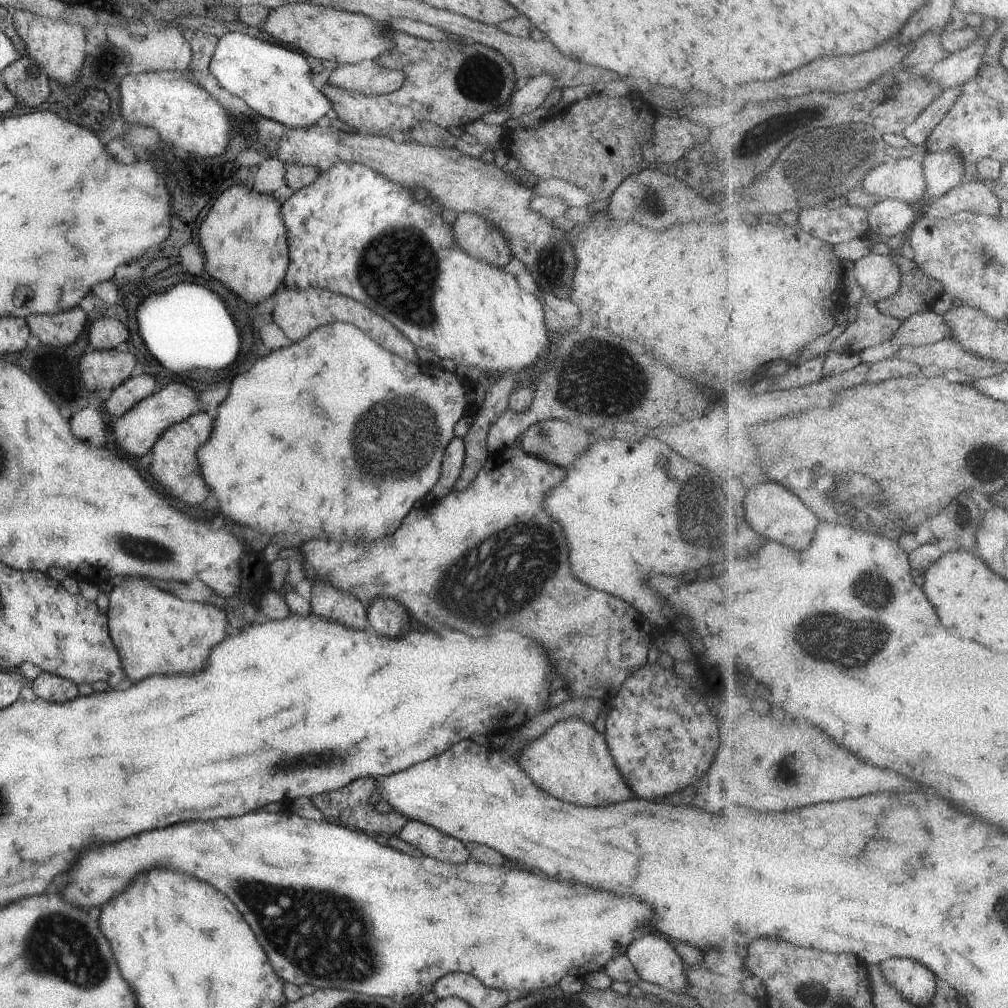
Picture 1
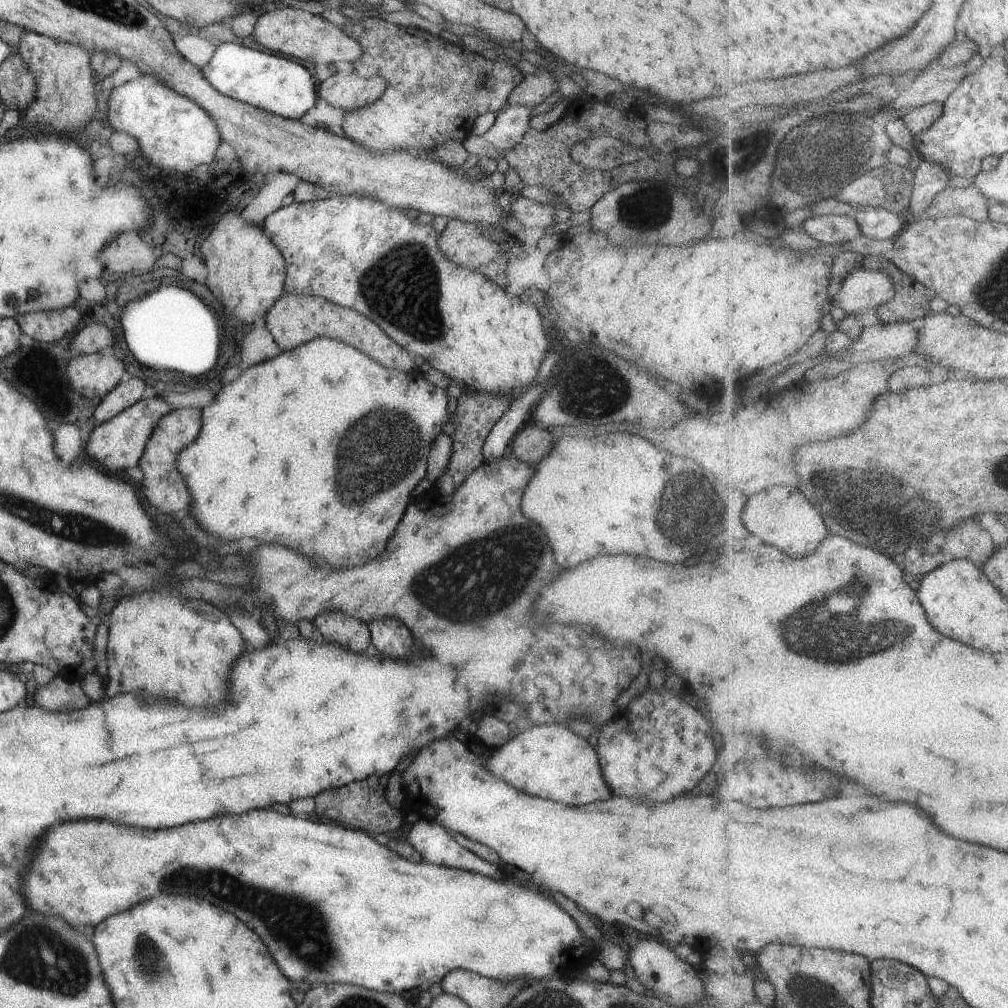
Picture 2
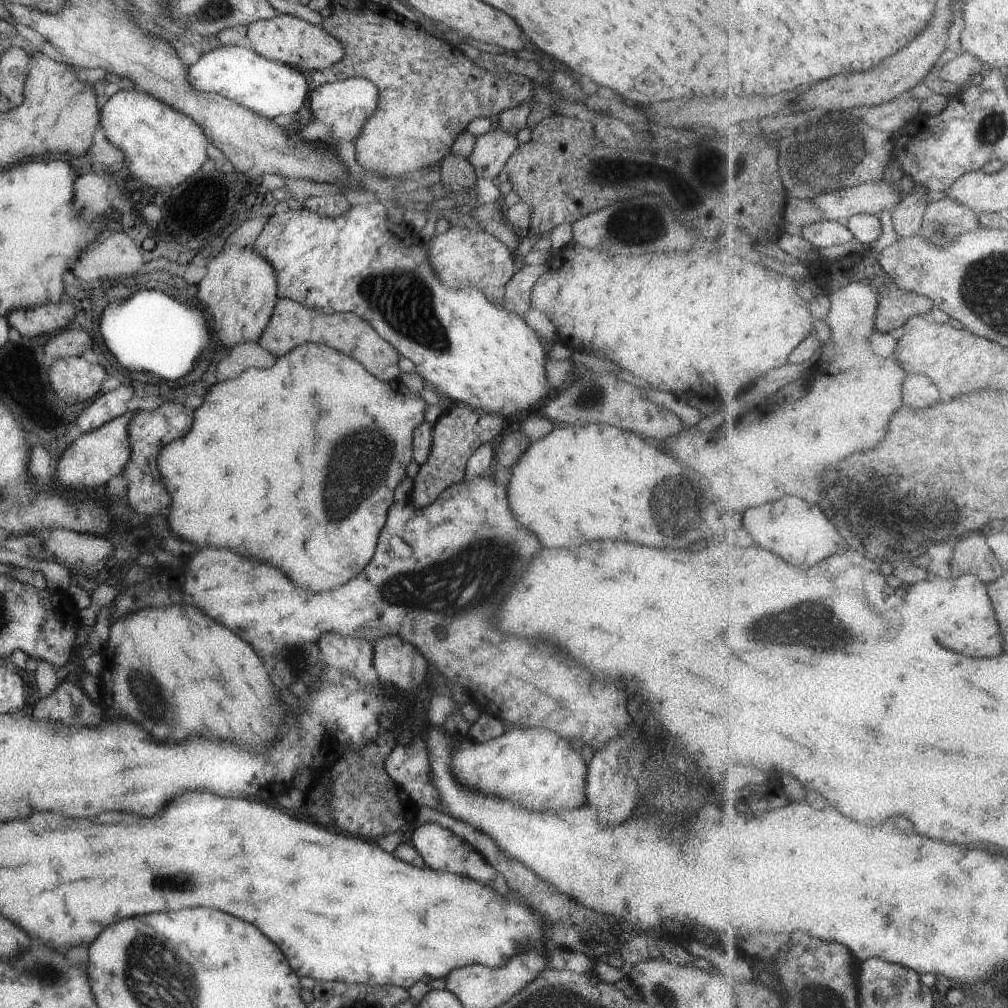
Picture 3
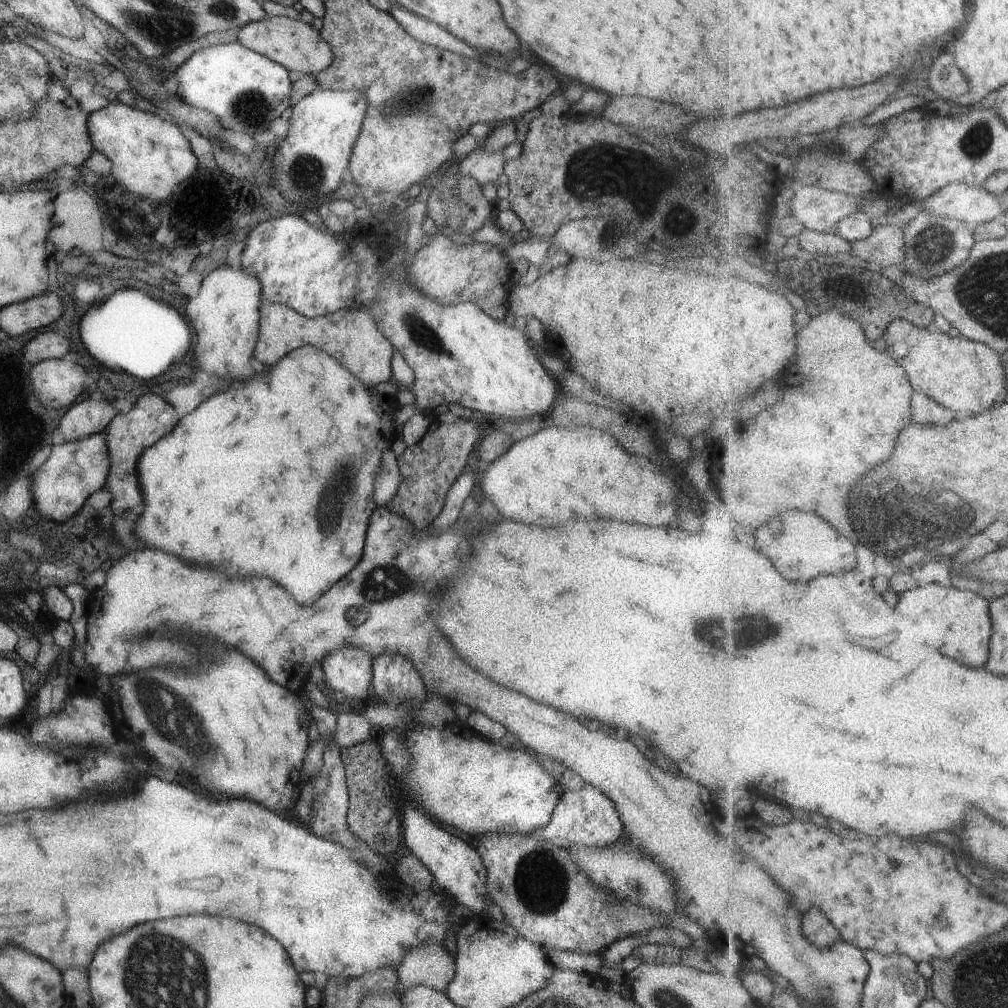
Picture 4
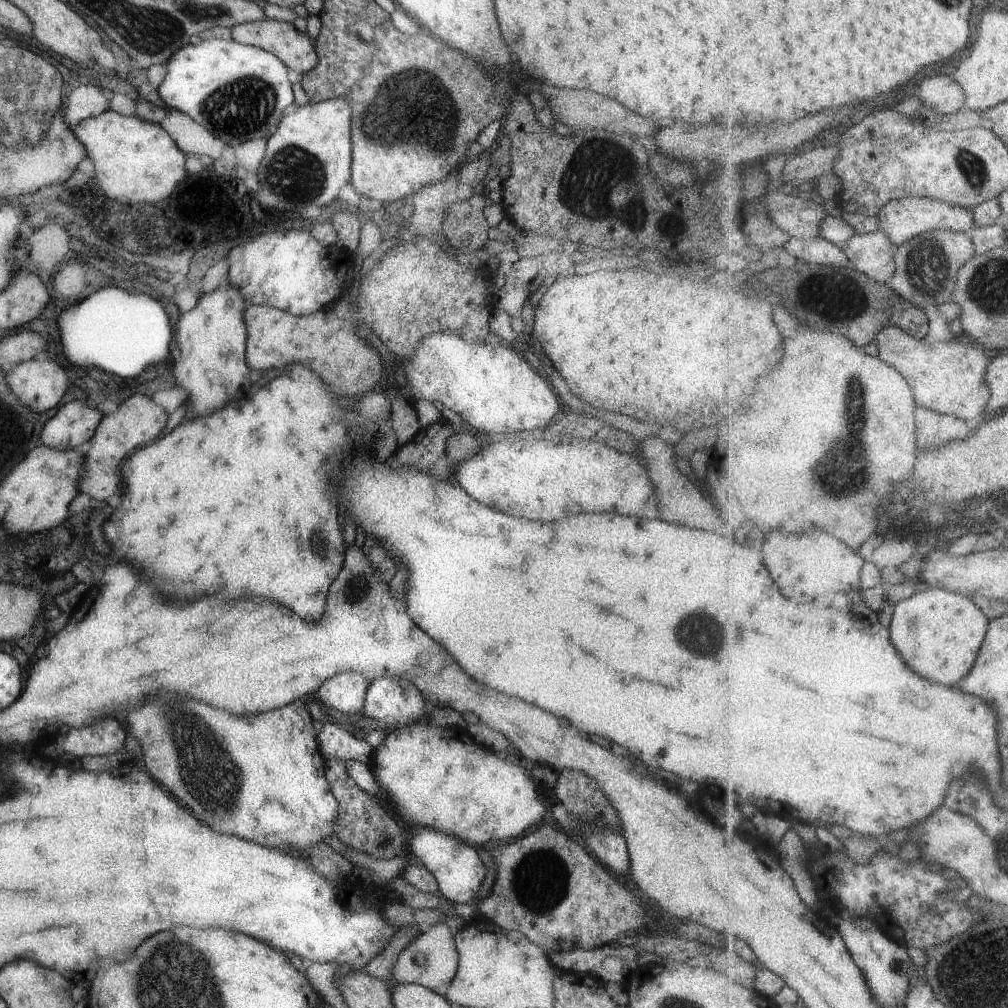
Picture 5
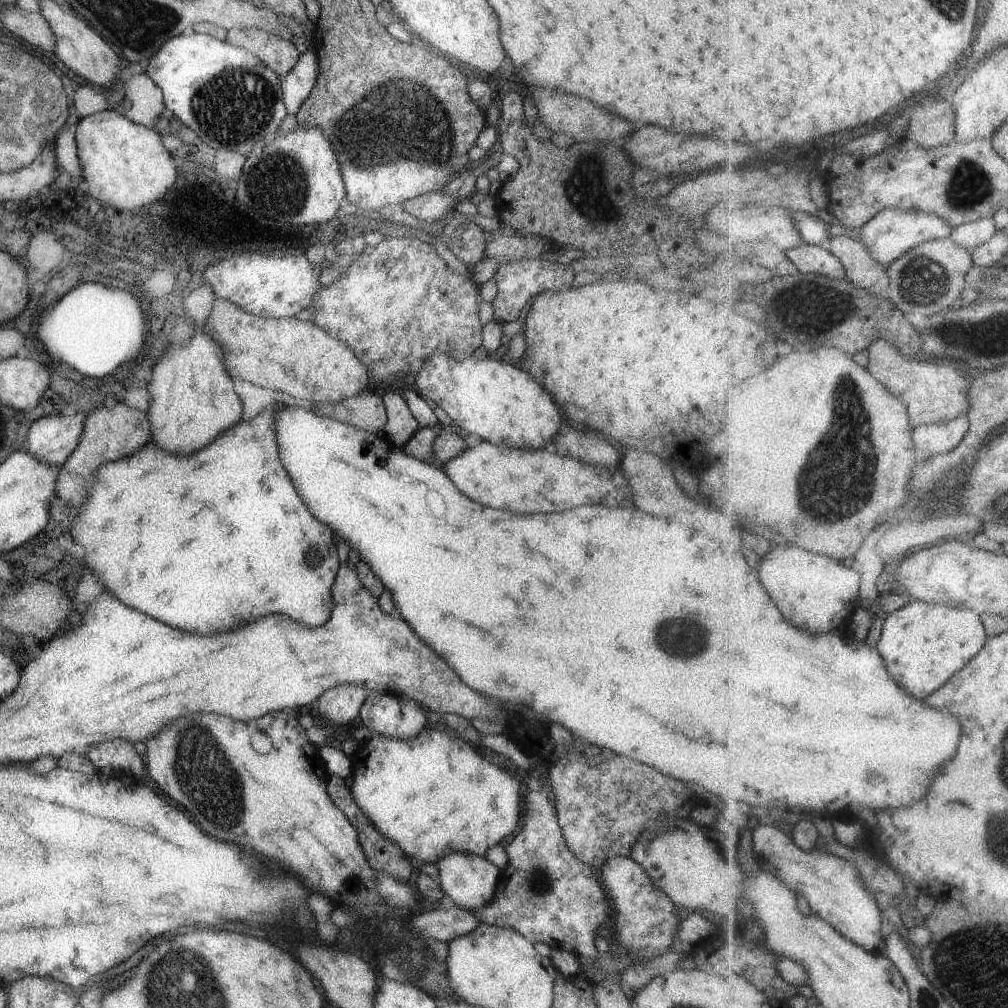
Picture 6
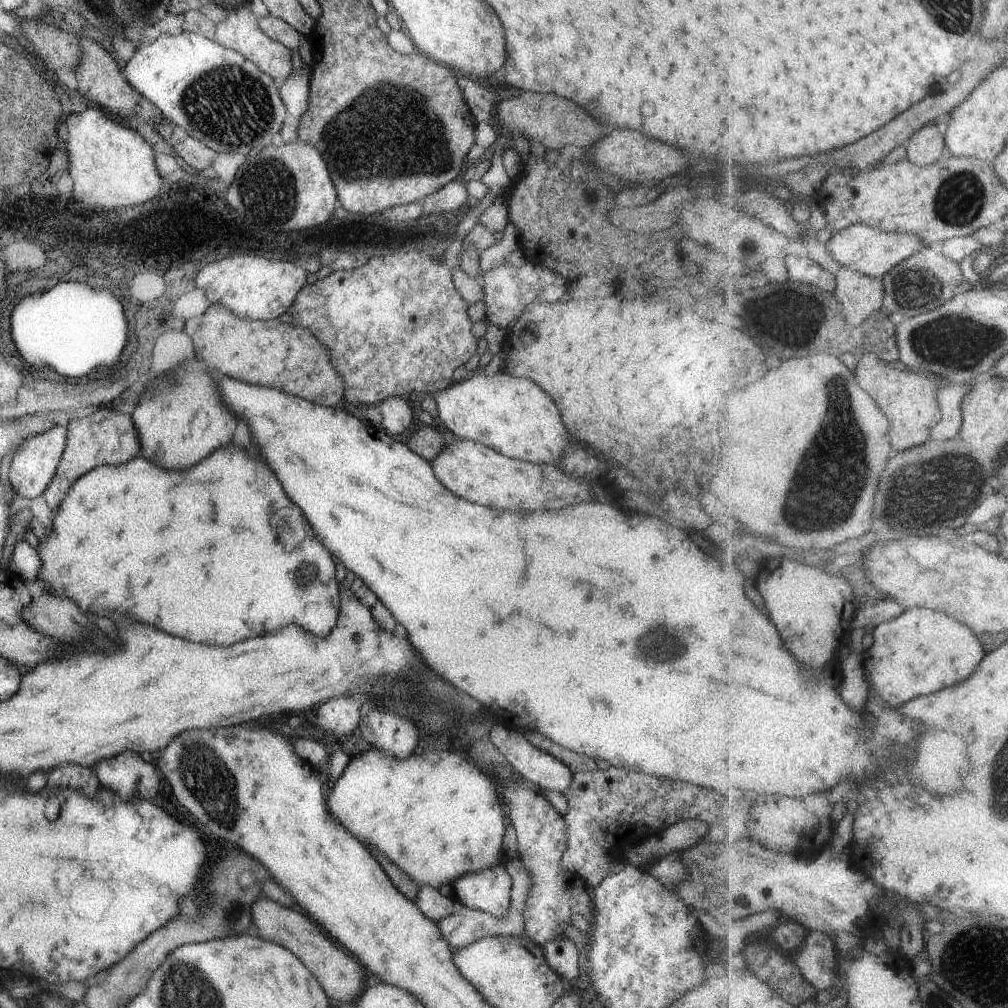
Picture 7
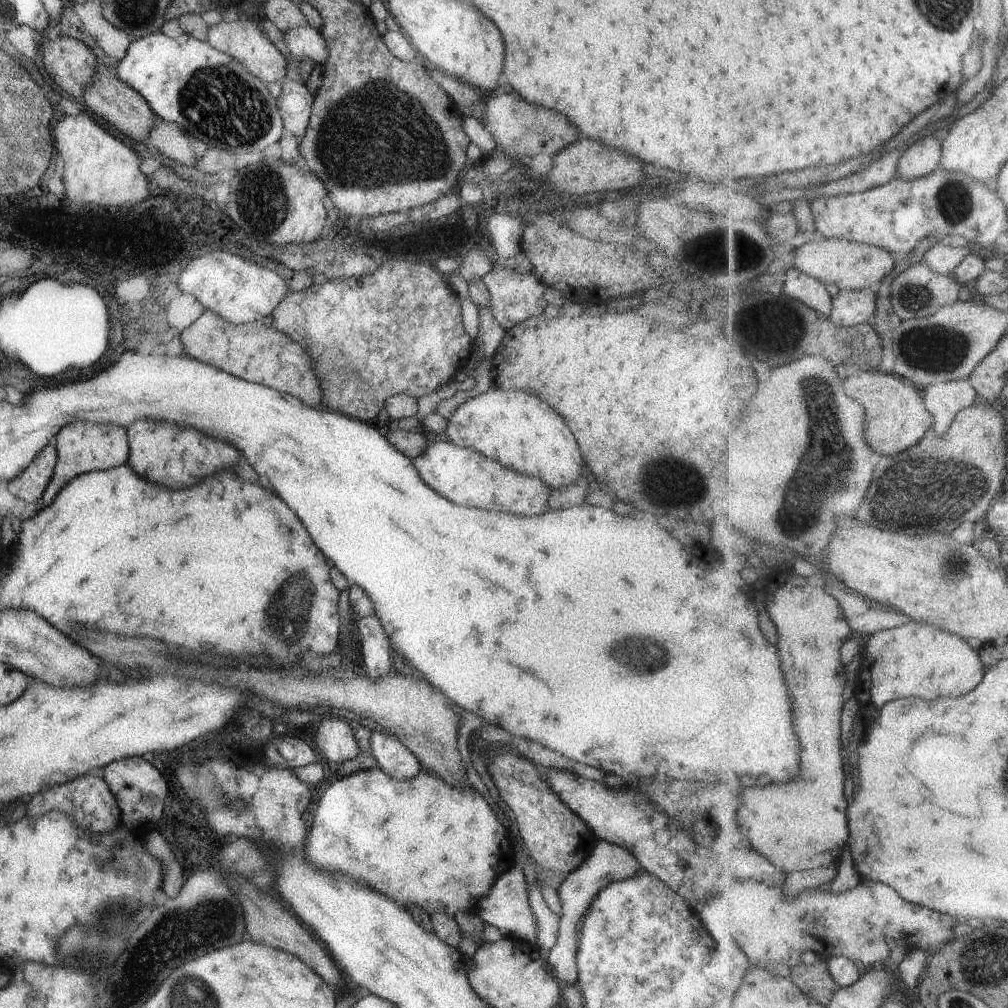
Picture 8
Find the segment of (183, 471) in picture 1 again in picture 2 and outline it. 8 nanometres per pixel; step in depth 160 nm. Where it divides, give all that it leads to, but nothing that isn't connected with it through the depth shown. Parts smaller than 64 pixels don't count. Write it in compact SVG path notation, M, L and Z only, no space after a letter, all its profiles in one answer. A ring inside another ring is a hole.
M179 407L171 409L169 413L159 417L159 420L152 426L151 434L147 437L143 452L140 454L136 466L143 474L141 480L141 494L143 498L155 506L161 512L177 512L185 506L189 506L189 494L179 478L179 472L175 470L174 460L178 450L187 446L199 432L201 413L198 408Z

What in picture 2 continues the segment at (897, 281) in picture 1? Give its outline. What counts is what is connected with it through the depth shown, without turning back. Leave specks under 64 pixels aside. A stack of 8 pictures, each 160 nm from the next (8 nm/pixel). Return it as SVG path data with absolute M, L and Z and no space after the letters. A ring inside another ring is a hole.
M857 268L841 284L841 290L831 301L837 304L847 317L855 312L875 312L879 306L896 298L895 282L882 269Z

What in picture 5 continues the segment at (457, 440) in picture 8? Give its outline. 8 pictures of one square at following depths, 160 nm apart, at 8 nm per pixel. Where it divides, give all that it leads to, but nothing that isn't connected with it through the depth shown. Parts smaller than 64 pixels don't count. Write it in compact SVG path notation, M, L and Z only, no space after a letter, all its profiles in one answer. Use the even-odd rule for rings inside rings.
M449 330L429 333L420 338L412 356L398 365L407 381L402 391L409 400L425 399L427 402L440 402L443 407L458 414L463 422L467 422L477 432L488 435L495 432L511 434L521 430L556 426L561 400L557 402L557 396L553 394L554 389L547 379L537 376L537 372L529 368L520 352L509 350L502 343L491 348L484 343L468 343L463 340L463 335L454 335Z

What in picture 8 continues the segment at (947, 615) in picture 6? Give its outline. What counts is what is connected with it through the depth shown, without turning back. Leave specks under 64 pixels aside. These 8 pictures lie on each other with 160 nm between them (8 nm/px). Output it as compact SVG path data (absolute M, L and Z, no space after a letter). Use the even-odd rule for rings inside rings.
M911 622L909 626L879 631L868 637L869 644L862 656L867 658L871 664L865 664L861 670L867 690L859 693L857 698L864 698L867 702L874 703L877 710L881 710L882 706L888 702L905 697L919 697L925 699L926 702L941 697L956 699L975 690L986 677L987 666L982 661L978 649L973 650L963 638L953 636L949 632L941 632L935 626Z

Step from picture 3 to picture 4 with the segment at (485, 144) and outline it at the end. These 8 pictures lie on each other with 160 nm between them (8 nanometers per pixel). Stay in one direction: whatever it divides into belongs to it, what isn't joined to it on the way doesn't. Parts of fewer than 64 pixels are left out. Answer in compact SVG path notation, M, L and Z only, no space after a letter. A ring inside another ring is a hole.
M478 146L456 165L462 177L471 177L483 186L495 183L497 176L503 173L504 158L501 152L488 153Z

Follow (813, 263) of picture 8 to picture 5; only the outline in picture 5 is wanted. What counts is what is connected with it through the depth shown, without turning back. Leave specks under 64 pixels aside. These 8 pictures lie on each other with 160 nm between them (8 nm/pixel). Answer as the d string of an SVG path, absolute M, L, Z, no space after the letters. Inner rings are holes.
M905 197L894 199L881 208L877 216L879 220L878 230L883 231L892 242L895 249L905 245L908 240L915 236L921 236L931 230L957 230L970 234L976 228L974 210L952 205L931 197Z

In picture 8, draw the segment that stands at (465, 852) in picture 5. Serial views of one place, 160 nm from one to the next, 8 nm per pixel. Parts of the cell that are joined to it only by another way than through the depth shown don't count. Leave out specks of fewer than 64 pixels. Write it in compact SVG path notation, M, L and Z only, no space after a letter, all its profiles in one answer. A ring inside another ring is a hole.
M513 865L502 872L491 885L489 892L478 900L475 906L475 915L483 923L494 926L503 937L511 937L536 944L536 920L527 901L527 890L525 890L525 877L521 873L520 866Z

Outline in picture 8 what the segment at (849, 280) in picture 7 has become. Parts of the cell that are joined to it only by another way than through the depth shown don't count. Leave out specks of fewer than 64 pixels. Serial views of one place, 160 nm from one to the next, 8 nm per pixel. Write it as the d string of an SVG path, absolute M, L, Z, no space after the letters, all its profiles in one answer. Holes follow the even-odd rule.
M876 289L843 292L832 299L832 311L828 318L835 328L853 331L857 324L870 323L876 314Z

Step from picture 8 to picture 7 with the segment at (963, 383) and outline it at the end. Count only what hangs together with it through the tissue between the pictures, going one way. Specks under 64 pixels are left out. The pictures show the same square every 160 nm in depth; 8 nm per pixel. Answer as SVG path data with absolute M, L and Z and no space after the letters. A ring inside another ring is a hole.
M943 384L937 390L937 404L941 408L941 420L931 428L929 439L948 441L953 440L960 432L964 416L962 402L970 392L970 385Z

